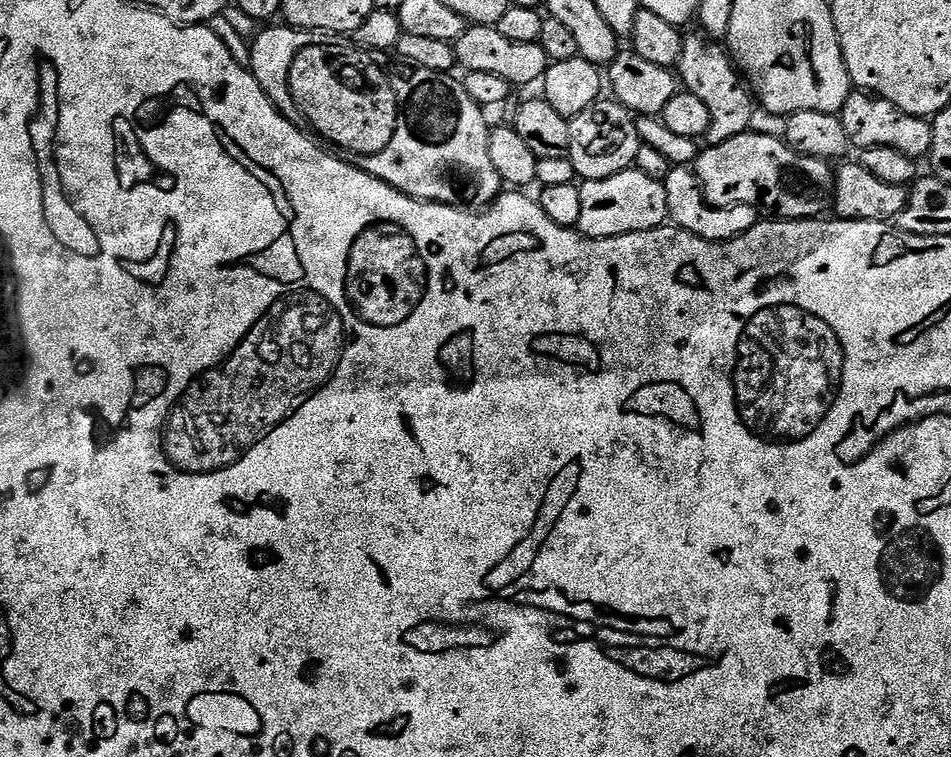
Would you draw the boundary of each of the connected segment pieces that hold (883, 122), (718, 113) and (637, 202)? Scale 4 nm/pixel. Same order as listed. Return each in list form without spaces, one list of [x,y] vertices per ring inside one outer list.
[[[863,90],[853,91],[844,107],[838,113],[846,126],[846,134],[857,149],[870,146],[890,146],[894,150],[902,150],[902,154],[917,158],[927,157],[932,150],[932,126],[925,117],[911,116],[894,106],[889,100],[881,100]]]
[[[700,34],[689,35],[684,42],[678,76],[687,92],[694,94],[694,98],[700,99],[706,110],[710,110],[712,121],[706,137],[708,144],[721,144],[753,127],[754,93],[742,79],[731,55],[719,43]]]
[[[635,168],[601,180],[585,180],[579,185],[582,194],[582,215],[576,228],[592,240],[614,238],[631,232],[649,232],[668,220],[666,190],[663,180],[650,178]]]

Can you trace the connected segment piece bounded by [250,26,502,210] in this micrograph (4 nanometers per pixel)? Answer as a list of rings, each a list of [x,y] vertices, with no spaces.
[[[274,26],[265,27],[265,32],[263,30],[257,31],[254,39],[251,41],[253,44],[250,71],[262,86],[262,90],[272,99],[273,106],[295,128],[319,137],[323,141],[322,147],[325,152],[330,153],[331,156],[337,156],[340,160],[345,160],[347,164],[353,164],[354,167],[362,169],[366,174],[378,178],[382,182],[386,182],[390,187],[397,188],[402,194],[406,194],[415,200],[429,200],[435,204],[471,206],[473,209],[483,210],[497,196],[501,195],[502,181],[498,170],[494,170],[494,162],[490,162],[490,146],[488,145],[490,124],[484,121],[484,116],[486,116],[485,109],[476,104],[474,98],[470,98],[470,94],[466,94],[463,83],[457,77],[455,80],[455,75],[447,72],[435,72],[434,70],[426,70],[425,68],[412,67],[407,63],[397,62],[387,52],[369,52],[367,48],[361,48],[359,44],[353,42],[344,34],[310,32],[291,26],[283,26],[284,28],[270,27]]]

